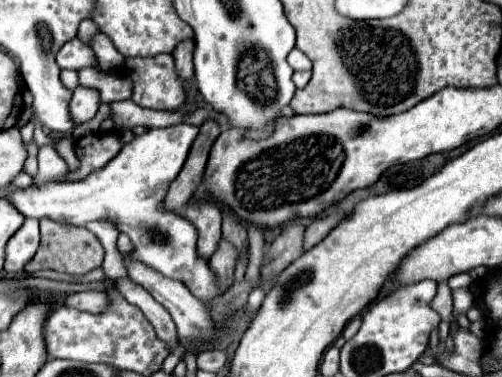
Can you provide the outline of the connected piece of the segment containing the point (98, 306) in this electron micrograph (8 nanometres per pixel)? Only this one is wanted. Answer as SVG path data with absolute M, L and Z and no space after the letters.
M82 291L66 297L66 307L74 307L86 313L104 313L110 307L110 299L106 291Z

